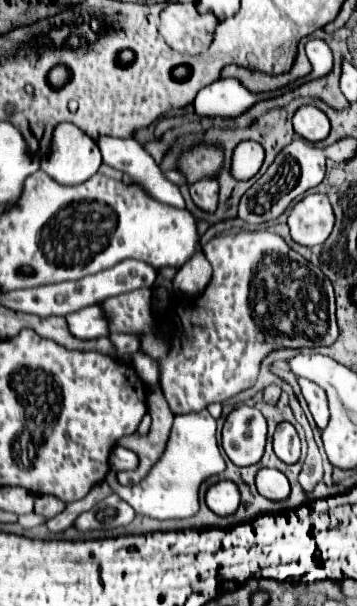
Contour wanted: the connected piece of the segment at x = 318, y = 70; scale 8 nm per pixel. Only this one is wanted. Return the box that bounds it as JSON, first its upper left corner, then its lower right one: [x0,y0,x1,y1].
[304,40,334,82]

